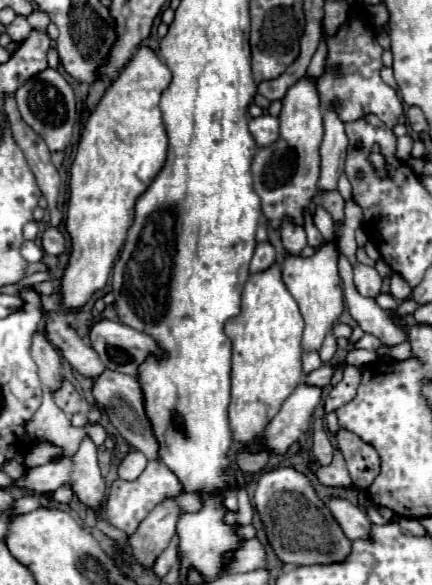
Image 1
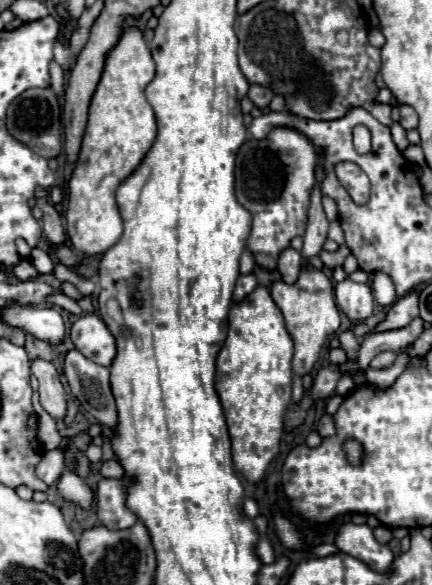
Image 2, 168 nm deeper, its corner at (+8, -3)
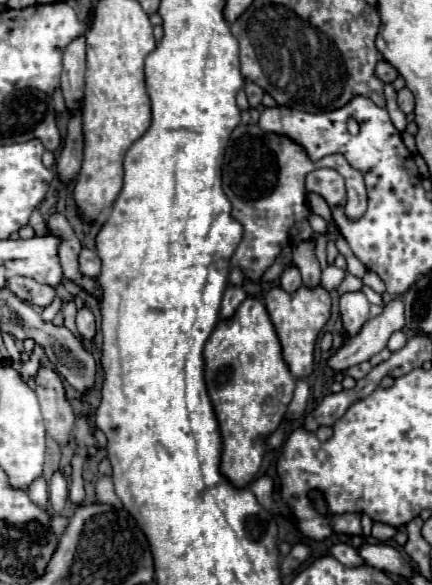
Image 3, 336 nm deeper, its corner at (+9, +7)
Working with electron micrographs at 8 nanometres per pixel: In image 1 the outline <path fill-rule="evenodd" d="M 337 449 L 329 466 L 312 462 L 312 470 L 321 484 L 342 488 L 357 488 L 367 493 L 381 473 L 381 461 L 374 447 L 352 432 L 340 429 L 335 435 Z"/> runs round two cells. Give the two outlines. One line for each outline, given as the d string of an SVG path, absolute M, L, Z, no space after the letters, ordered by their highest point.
M340 429L335 435L337 449L344 457L353 488L367 493L381 473L381 461L374 447L366 444L352 432Z
M339 450L335 451L332 463L329 466L320 466L320 464L312 462L311 467L322 485L353 488L344 457Z

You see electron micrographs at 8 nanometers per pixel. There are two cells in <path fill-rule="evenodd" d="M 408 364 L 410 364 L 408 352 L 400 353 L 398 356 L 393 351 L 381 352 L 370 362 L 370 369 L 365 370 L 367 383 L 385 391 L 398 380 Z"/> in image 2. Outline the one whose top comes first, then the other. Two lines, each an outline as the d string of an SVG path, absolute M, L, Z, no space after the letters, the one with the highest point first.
M384 351L376 355L370 362L369 368L371 370L380 370L391 367L396 362L397 355L393 351Z
M408 352L400 353L391 367L380 370L365 370L367 383L381 391L385 391L398 380L398 377L406 370L408 364L410 364Z

